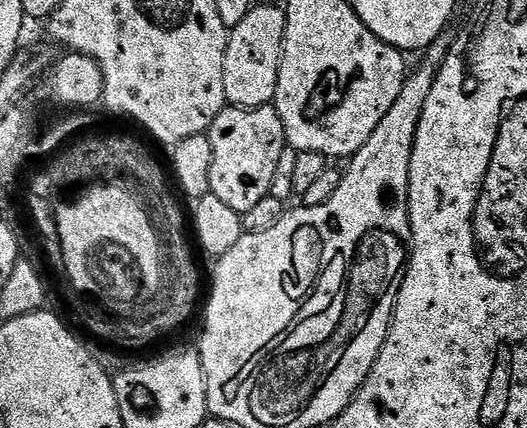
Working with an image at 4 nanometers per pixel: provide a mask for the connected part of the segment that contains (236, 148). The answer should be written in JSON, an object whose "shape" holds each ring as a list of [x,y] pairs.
{"shape":[[[272,104],[253,110],[228,106],[214,120],[207,135],[212,149],[210,193],[243,216],[271,195],[274,172],[278,172],[278,160],[282,160],[286,148],[282,120]]]}

